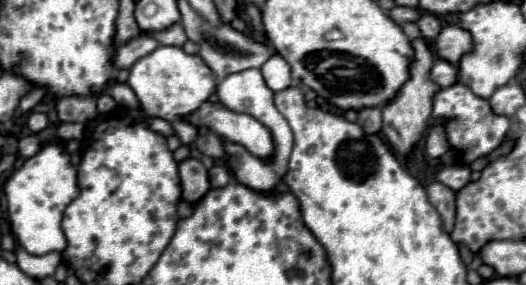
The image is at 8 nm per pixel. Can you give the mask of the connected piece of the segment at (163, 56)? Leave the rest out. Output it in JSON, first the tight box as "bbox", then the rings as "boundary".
{"bbox":[127,46,217,144],"boundary":[[[159,46],[145,58],[137,60],[129,70],[127,84],[137,94],[143,106],[143,112],[147,116],[169,120],[183,144],[189,144],[195,140],[197,128],[191,128],[191,124],[183,122],[181,118],[197,110],[215,92],[215,86],[217,86],[209,66],[205,66],[205,62],[197,54],[187,54],[179,46]]]}

